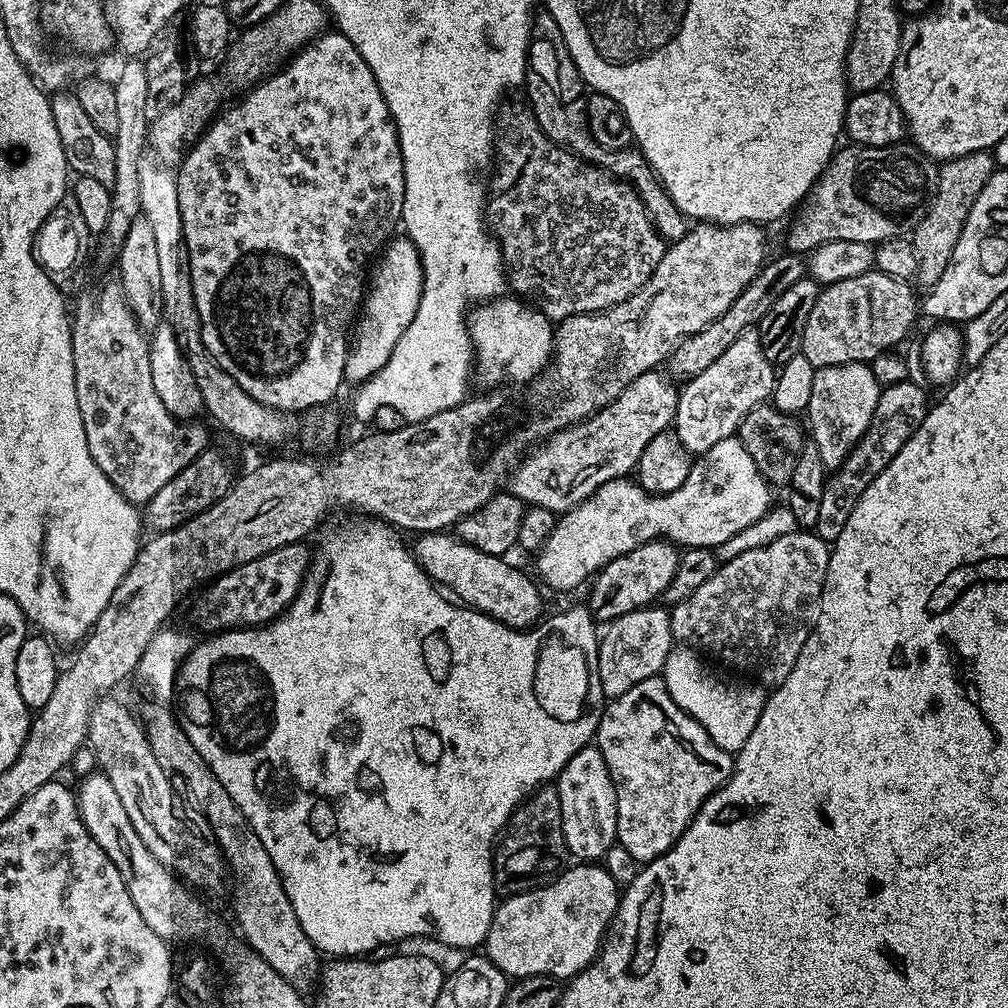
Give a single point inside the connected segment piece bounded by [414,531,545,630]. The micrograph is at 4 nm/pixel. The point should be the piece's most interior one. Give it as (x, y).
(485, 582)

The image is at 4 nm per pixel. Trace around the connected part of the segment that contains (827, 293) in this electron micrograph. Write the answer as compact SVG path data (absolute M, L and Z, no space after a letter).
M875 270L866 274L858 274L858 278L846 278L842 282L834 282L833 284L821 287L818 294L818 302L814 302L814 310L810 310L810 318L806 318L806 330L802 330L802 342L800 343L800 354L805 355L807 361L815 369L825 368L826 366L842 366L843 364L867 364L878 358L883 352L893 351L908 336L908 331L916 324L916 312L918 316L918 296L912 293L913 285L906 280L895 280L890 278L890 274L885 272L877 272Z

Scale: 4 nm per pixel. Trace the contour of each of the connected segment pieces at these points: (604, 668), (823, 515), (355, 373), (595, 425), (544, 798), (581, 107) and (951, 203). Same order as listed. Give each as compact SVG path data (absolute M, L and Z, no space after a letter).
M664 606L639 608L630 614L622 614L611 621L599 637L598 674L605 697L615 698L626 694L630 686L646 682L646 678L660 676L664 663L674 647L672 639L672 617Z
M911 379L900 381L897 384L885 387L878 398L878 406L874 406L874 418L870 418L870 426L866 434L854 446L854 450L842 462L842 466L835 469L825 479L822 490L822 507L818 513L818 522L815 526L817 536L823 538L830 546L835 544L838 534L846 527L850 518L850 510L862 498L866 486L890 466L894 454L906 446L906 442L918 430L918 426L928 413L930 399L922 389Z
M389 239L385 243L378 259L371 265L366 280L366 295L358 312L359 319L354 324L354 335L348 345L348 357L344 363L345 381L366 381L382 366L386 366L390 354L394 352L394 346L398 346L398 338L402 338L406 326L410 326L410 322L414 322L414 314L418 314L418 302L422 298L424 285L420 252L412 240L396 239Z
M653 370L634 378L614 402L581 424L563 428L535 445L512 469L506 481L507 491L525 505L563 514L590 498L606 482L627 477L640 463L642 450L658 434L669 431L676 419L678 388L662 373Z
M541 786L512 812L499 837L492 858L496 891L505 897L538 888L542 882L559 876L568 859L566 838L562 834L562 798L554 786Z
M540 10L535 13L532 26L532 41L528 43L528 70L526 73L526 89L528 88L528 100L530 111L535 116L538 126L555 144L561 144L567 152L572 152L579 160L585 164L595 164L597 168L603 168L617 180L623 180L635 188L640 195L640 201L644 203L644 209L648 211L648 216L652 223L656 225L657 232L664 237L665 241L675 242L682 239L688 232L690 221L687 216L683 216L674 206L674 202L668 197L668 192L660 183L659 176L647 166L642 166L642 157L636 150L621 150L612 152L609 148L598 146L590 134L588 125L588 110L586 107L586 85L580 76L578 66L574 66L574 58L570 58L570 50L564 45L562 30L558 30L558 22L546 10Z
M991 151L966 154L953 160L943 161L939 165L936 173L936 191L932 194L926 214L910 233L916 257L920 263L914 280L917 285L920 283L924 290L930 290L934 287L938 278L942 278L946 266L950 266L954 246L958 246L958 238L966 226L970 206L974 206L982 186L986 186L986 182L997 167Z

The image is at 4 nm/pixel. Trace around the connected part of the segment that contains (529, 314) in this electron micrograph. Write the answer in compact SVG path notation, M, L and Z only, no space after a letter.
M493 298L471 313L468 333L472 339L474 372L484 386L500 386L503 380L531 381L541 375L552 358L554 324L539 308L520 298Z

